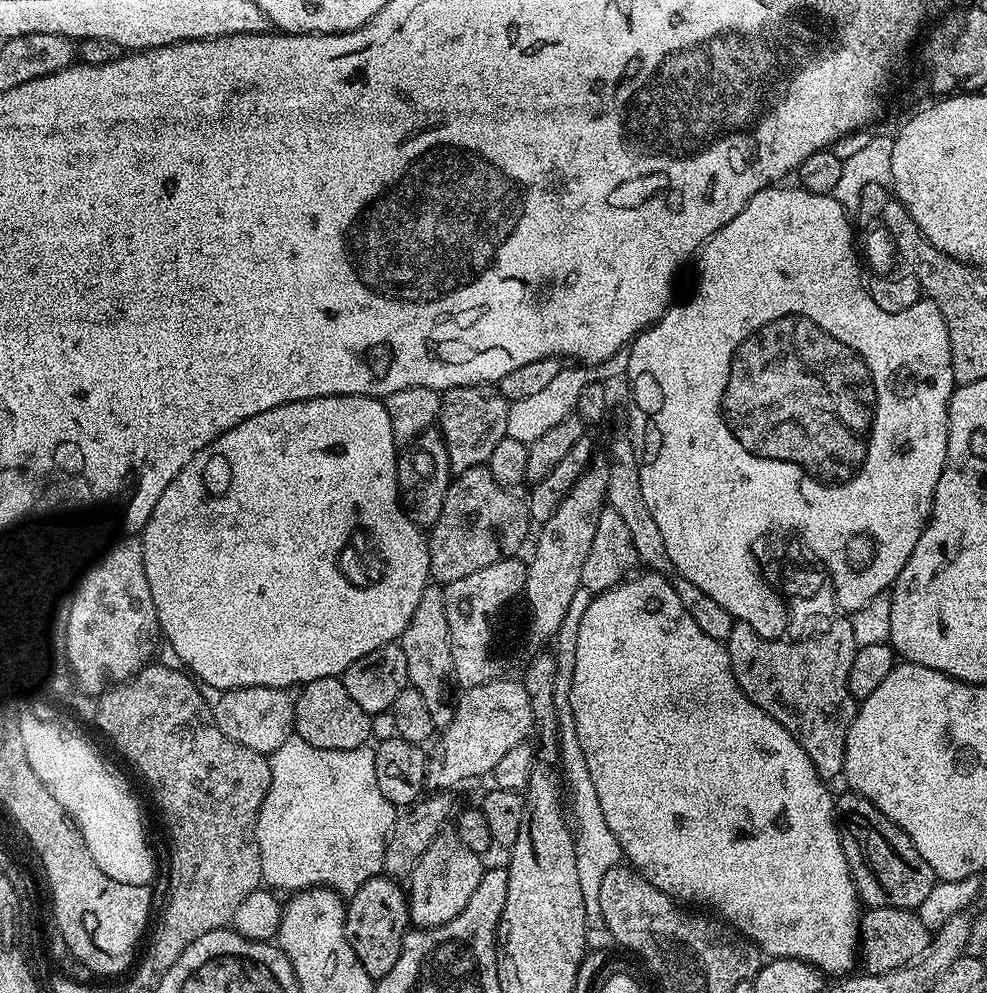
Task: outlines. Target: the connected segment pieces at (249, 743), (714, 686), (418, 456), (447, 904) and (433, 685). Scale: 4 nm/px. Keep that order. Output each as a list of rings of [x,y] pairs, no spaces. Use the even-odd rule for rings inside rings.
[[[246,686],[230,688],[219,693],[220,701],[214,704],[214,715],[218,730],[234,742],[255,752],[270,754],[282,746],[282,742],[293,739],[294,706],[297,693],[291,688],[270,686]]]
[[[648,572],[645,576],[635,576],[636,575],[633,575],[631,578],[625,579],[608,592],[593,595],[590,606],[586,606],[586,614],[582,614],[582,623],[578,625],[578,642],[574,650],[574,682],[573,689],[570,690],[570,702],[573,704],[574,726],[577,727],[578,743],[582,746],[583,757],[586,758],[586,765],[587,769],[590,770],[591,781],[594,782],[594,787],[598,792],[598,799],[602,804],[603,817],[606,818],[606,823],[611,833],[614,834],[621,844],[623,859],[627,861],[631,867],[635,868],[640,875],[645,876],[654,887],[658,890],[662,890],[667,896],[671,896],[673,900],[677,902],[697,900],[700,904],[709,904],[710,907],[717,908],[717,910],[721,912],[719,915],[723,917],[735,931],[739,932],[740,935],[751,940],[765,957],[804,960],[824,974],[829,974],[829,972],[844,972],[840,974],[851,973],[853,969],[855,969],[852,967],[857,967],[858,964],[862,901],[860,897],[856,895],[856,883],[852,880],[850,866],[846,862],[846,854],[842,850],[840,829],[836,827],[834,796],[833,793],[828,793],[829,785],[816,773],[814,762],[810,762],[806,750],[793,738],[790,734],[790,730],[786,730],[786,726],[782,726],[777,720],[770,718],[770,714],[766,714],[758,705],[754,702],[750,702],[750,698],[742,691],[734,678],[734,670],[732,669],[727,647],[725,647],[721,641],[719,644],[710,633],[703,632],[703,630],[700,629],[699,622],[688,613],[688,608],[684,605],[683,598],[676,593],[675,586],[672,585],[666,577],[659,576],[656,572]]]
[[[428,427],[397,455],[396,477],[402,493],[404,511],[421,528],[431,529],[432,525],[438,522],[438,514],[442,514],[442,502],[446,502],[446,490],[454,479],[444,439],[440,437],[435,427]]]
[[[456,831],[438,833],[434,842],[426,846],[426,854],[418,858],[418,866],[414,866],[406,884],[409,921],[418,928],[437,928],[450,922],[450,918],[458,918],[466,910],[466,902],[470,902],[474,890],[478,890],[478,882],[482,882],[486,864],[480,860],[483,860],[481,853],[469,850]]]
[[[430,586],[424,591],[422,602],[418,602],[418,610],[414,610],[414,618],[410,618],[398,643],[406,654],[409,685],[416,688],[418,694],[422,694],[426,706],[430,709],[430,718],[434,718],[437,729],[443,730],[452,720],[454,709],[454,696],[448,693],[448,683],[451,685],[454,677],[443,587]]]

